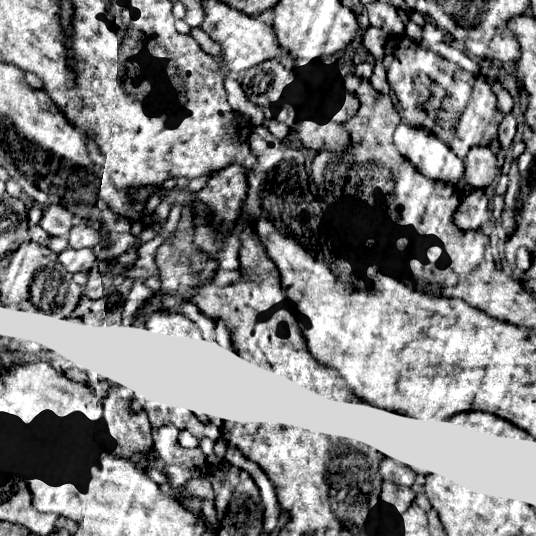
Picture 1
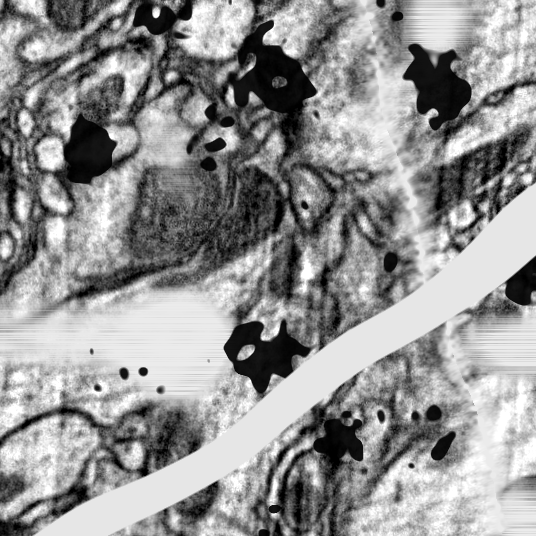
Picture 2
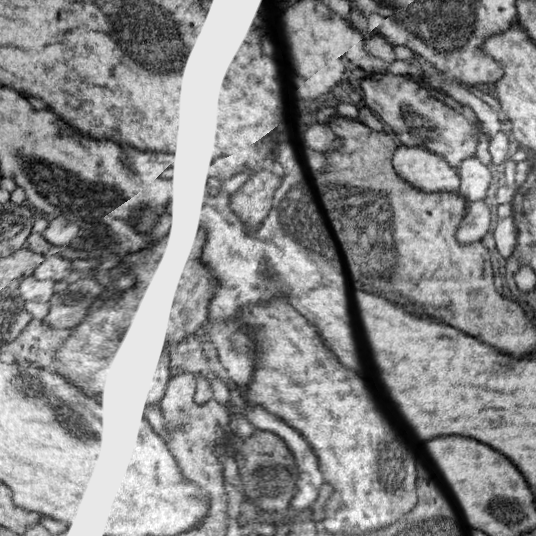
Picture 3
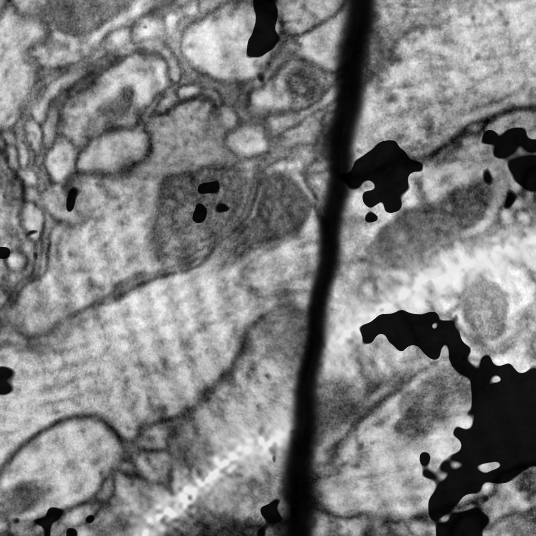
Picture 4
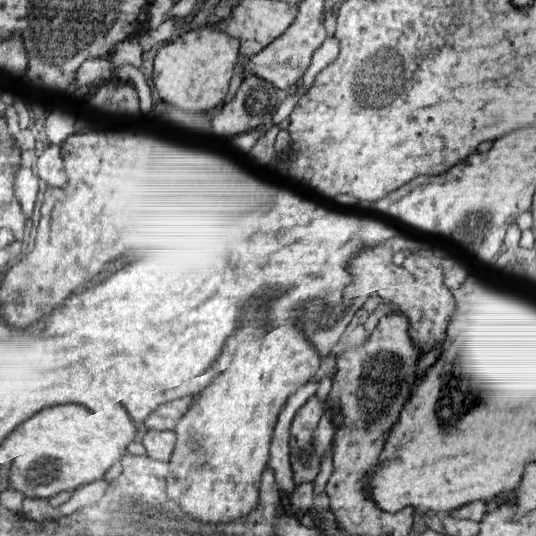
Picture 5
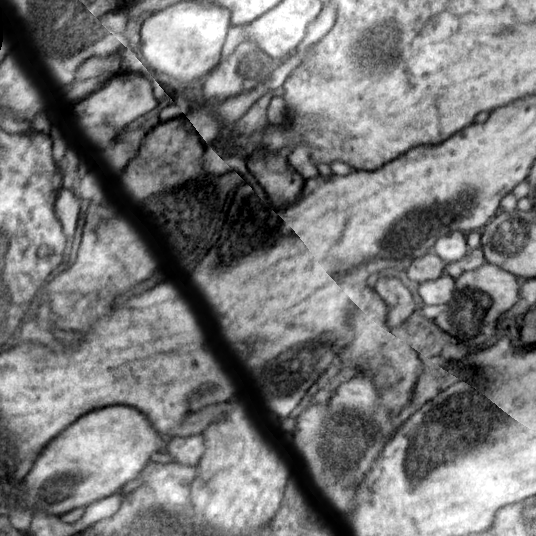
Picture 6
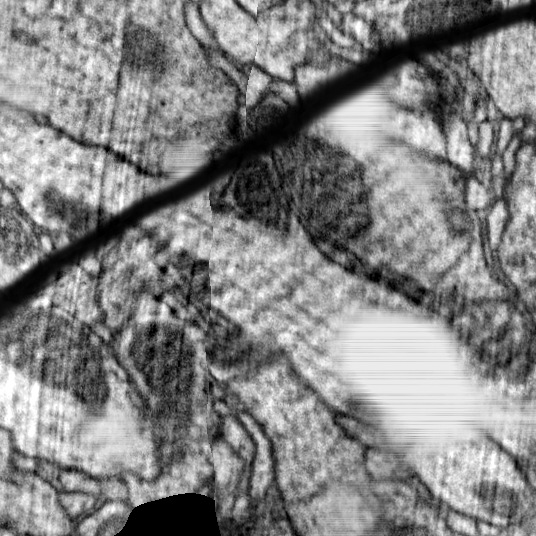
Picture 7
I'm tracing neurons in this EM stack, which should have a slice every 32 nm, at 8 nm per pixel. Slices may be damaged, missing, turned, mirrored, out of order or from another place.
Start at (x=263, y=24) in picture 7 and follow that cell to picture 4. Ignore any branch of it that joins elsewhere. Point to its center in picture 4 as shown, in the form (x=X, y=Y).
(x=301, y=7)

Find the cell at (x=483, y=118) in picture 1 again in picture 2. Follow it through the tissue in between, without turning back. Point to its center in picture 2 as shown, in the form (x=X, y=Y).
(x=72, y=106)

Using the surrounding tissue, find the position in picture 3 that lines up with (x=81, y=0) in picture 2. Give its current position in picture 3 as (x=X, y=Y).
(x=439, y=23)

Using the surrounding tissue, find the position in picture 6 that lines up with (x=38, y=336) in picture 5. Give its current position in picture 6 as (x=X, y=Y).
(x=83, y=338)

